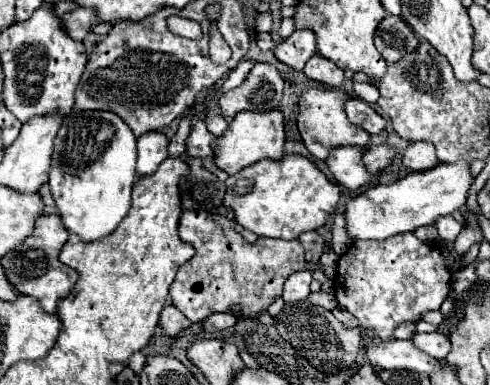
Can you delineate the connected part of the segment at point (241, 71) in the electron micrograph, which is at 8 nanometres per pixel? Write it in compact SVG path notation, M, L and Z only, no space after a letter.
M242 60L242 62L230 72L230 76L224 80L224 90L230 90L230 88L234 88L234 86L240 86L252 66L254 66L252 60Z

